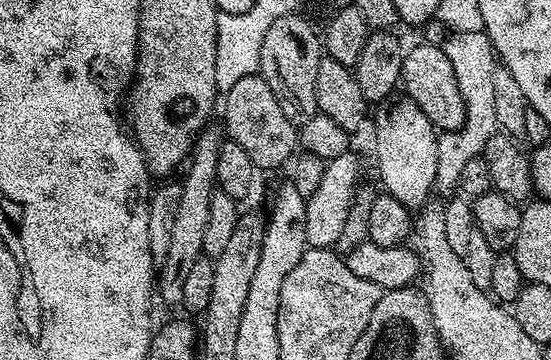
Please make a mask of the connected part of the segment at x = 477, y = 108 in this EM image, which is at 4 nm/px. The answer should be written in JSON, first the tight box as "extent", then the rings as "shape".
{"extent":[435,31,499,195],"shape":[[[485,31],[451,32],[442,46],[445,56],[452,63],[456,83],[465,105],[465,121],[460,130],[443,132],[437,141],[435,190],[448,195],[457,188],[461,170],[468,161],[479,158],[485,152],[487,141],[496,133],[499,126],[493,101],[492,78],[496,68],[496,56]]]}

